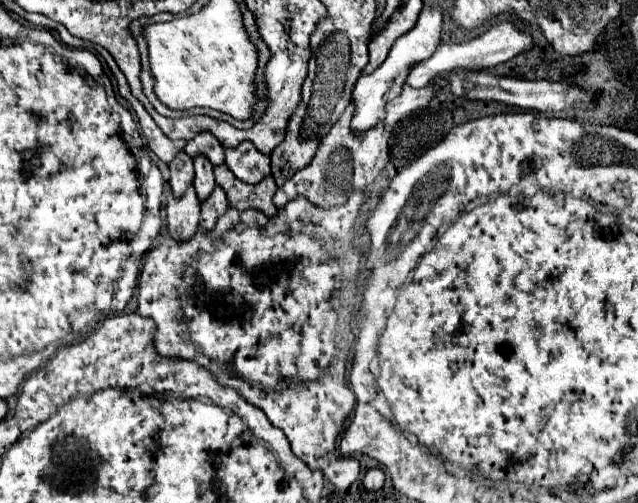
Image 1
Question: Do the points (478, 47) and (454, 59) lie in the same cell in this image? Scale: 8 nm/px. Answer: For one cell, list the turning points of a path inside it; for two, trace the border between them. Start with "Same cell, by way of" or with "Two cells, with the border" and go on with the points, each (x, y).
Same cell, by way of (466, 54)

